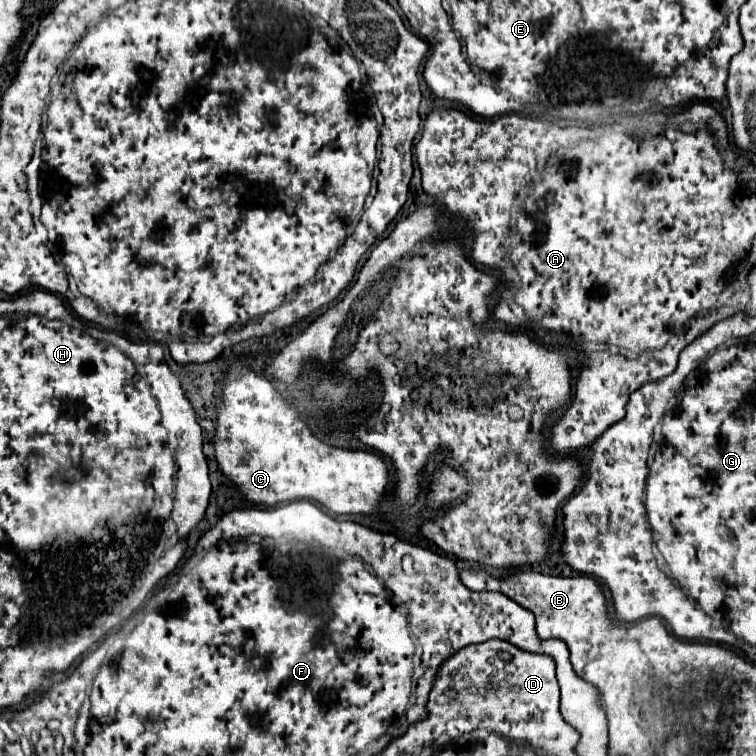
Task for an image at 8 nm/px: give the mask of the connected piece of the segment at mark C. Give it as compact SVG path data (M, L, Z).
M235 362L229 370L223 390L223 404L217 408L217 432L213 438L215 458L219 462L221 472L237 484L239 492L255 502L273 506L287 500L317 500L325 508L335 514L377 514L377 506L381 496L385 494L387 484L387 466L385 462L371 450L349 450L337 448L321 442L313 436L309 426L297 416L297 412L281 400L279 392L265 376L257 376L243 366L243 362Z

